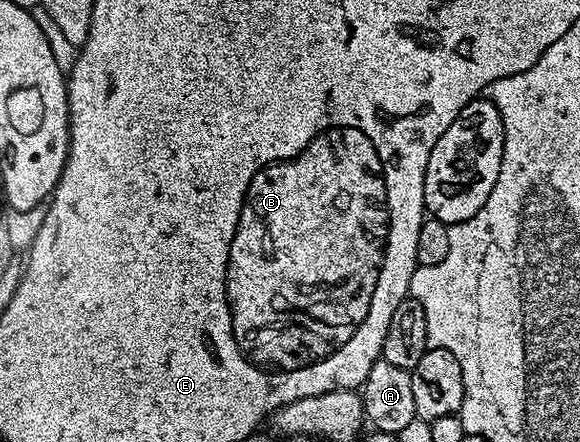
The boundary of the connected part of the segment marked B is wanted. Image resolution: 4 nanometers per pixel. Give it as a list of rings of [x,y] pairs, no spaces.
[[[327,123],[327,127],[319,127],[299,151],[259,163],[259,167],[251,171],[247,187],[243,187],[239,215],[235,215],[231,243],[227,243],[227,263],[223,263],[223,307],[227,307],[227,327],[231,327],[235,355],[243,359],[243,367],[251,367],[251,371],[259,371],[267,383],[275,383],[275,375],[295,375],[295,371],[307,371],[307,367],[319,367],[319,363],[335,359],[335,355],[363,331],[363,323],[371,319],[371,303],[375,303],[375,291],[379,291],[379,279],[383,279],[383,267],[387,267],[387,251],[391,251],[391,187],[387,187],[387,163],[383,163],[383,155],[379,155],[379,143],[367,135],[367,127],[359,127],[359,123]]]

